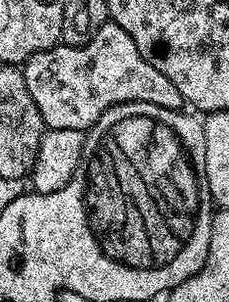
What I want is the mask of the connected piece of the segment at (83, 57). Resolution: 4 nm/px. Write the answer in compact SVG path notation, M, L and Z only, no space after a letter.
M107 21L81 45L59 45L36 53L26 60L21 73L28 85L28 93L32 93L32 101L36 101L36 109L40 109L43 124L52 131L76 129L85 133L106 114L108 108L118 103L147 103L173 111L179 110L184 103L180 89L176 89L176 85L172 85L172 81L168 81L168 77L164 77L156 65L144 61L140 49L136 49L136 41L132 41L132 37L128 37L128 33L124 33L124 29L113 21Z

